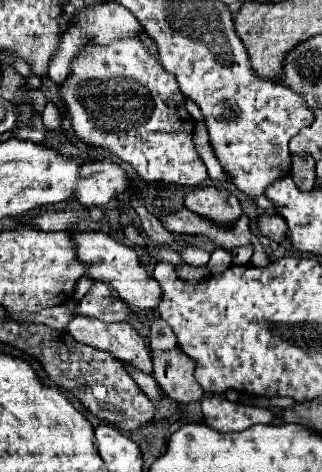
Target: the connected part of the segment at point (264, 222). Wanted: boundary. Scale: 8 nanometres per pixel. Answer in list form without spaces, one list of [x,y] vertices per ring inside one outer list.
[[[271,214],[271,216],[261,216],[259,220],[259,232],[263,236],[267,236],[269,240],[275,240],[275,242],[283,242],[287,238],[287,222],[279,216],[279,214]]]

